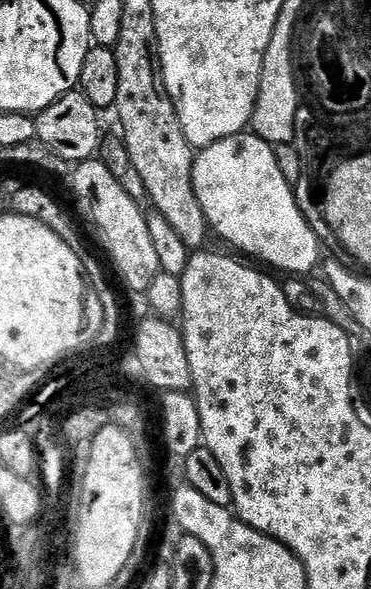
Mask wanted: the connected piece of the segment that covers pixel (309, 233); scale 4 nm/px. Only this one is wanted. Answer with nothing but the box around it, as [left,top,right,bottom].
[192,133,322,277]

